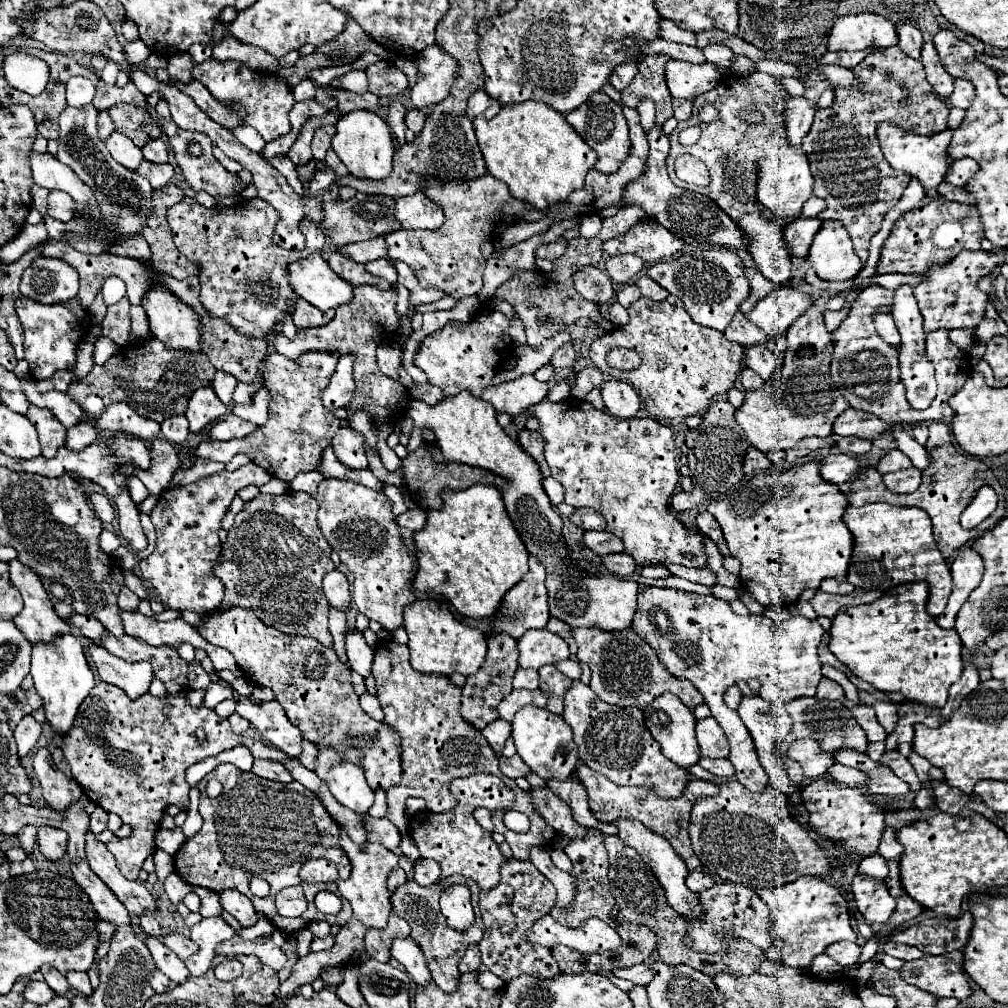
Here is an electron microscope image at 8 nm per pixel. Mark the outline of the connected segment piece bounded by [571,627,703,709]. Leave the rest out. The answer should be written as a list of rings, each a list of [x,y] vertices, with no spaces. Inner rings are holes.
[[[597,627],[587,629],[573,629],[571,635],[575,637],[579,645],[579,661],[587,663],[591,667],[591,689],[603,699],[605,703],[613,705],[635,705],[639,709],[645,709],[655,697],[661,693],[675,693],[687,707],[697,707],[703,703],[703,695],[693,687],[693,683],[685,679],[673,677],[657,659],[655,651],[631,629],[625,631],[601,631]]]

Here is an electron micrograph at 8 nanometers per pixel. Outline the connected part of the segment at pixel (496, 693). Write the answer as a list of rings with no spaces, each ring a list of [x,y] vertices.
[[[491,633],[487,643],[489,643],[489,651],[487,651],[485,663],[481,665],[481,669],[475,675],[467,677],[467,683],[463,687],[463,701],[461,701],[461,715],[465,717],[465,721],[473,723],[477,729],[487,727],[491,721],[495,721],[499,717],[497,705],[513,689],[511,681],[513,681],[513,675],[519,667],[517,639],[513,639],[511,635],[493,635]]]

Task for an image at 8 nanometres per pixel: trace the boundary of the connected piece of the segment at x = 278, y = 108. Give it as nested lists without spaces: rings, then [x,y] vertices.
[[[207,59],[201,65],[193,67],[193,79],[201,81],[215,99],[219,101],[257,101],[259,99],[259,107],[241,107],[241,119],[245,125],[255,127],[261,137],[265,141],[275,139],[277,135],[283,135],[285,131],[289,131],[289,117],[287,113],[291,111],[295,99],[291,95],[291,91],[287,91],[287,87],[277,85],[273,81],[273,75],[261,75],[251,71],[249,67],[241,65],[241,63],[233,63],[233,61],[217,61],[217,59]]]

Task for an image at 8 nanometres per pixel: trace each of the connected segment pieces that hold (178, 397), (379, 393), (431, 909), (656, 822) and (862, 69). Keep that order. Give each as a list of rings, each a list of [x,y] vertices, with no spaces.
[[[147,337],[137,339],[135,345],[129,343],[121,347],[103,365],[95,365],[87,379],[73,379],[69,385],[69,395],[81,405],[89,421],[97,421],[107,405],[115,401],[129,403],[139,415],[163,421],[173,415],[181,415],[187,409],[189,397],[199,387],[209,387],[215,377],[215,367],[209,363],[207,355],[195,355],[191,351],[171,351],[159,339]]]
[[[361,285],[355,287],[355,297],[351,303],[337,307],[335,317],[325,325],[325,327],[307,327],[307,329],[297,329],[295,339],[287,339],[283,333],[273,335],[273,347],[283,353],[285,357],[297,359],[301,353],[307,351],[327,351],[327,353],[337,353],[337,355],[353,355],[355,365],[353,365],[353,379],[355,379],[355,391],[353,399],[345,405],[349,419],[357,411],[365,411],[371,421],[375,431],[379,431],[381,425],[387,421],[393,421],[395,417],[401,417],[407,411],[409,405],[409,395],[407,389],[397,383],[397,381],[383,375],[377,367],[376,350],[383,339],[389,335],[397,335],[401,315],[397,313],[397,291],[395,287],[381,291],[373,285]]]
[[[453,875],[449,879],[445,879],[443,883],[435,883],[435,885],[429,885],[429,887],[421,887],[417,885],[415,881],[409,881],[405,883],[403,887],[399,887],[393,895],[391,895],[391,905],[393,905],[393,911],[399,913],[409,925],[411,925],[411,935],[413,939],[419,943],[421,951],[425,953],[425,959],[427,959],[427,965],[429,965],[429,971],[431,971],[431,977],[433,981],[445,991],[445,993],[453,993],[457,991],[457,983],[459,983],[459,977],[461,977],[461,971],[459,971],[459,961],[463,959],[463,953],[465,953],[465,945],[469,939],[467,933],[459,933],[455,929],[451,929],[445,921],[445,917],[441,915],[439,911],[439,897],[443,893],[445,887],[449,887],[451,883],[455,881],[463,881],[465,877],[461,875]]]
[[[581,765],[577,769],[577,777],[581,779],[581,783],[587,787],[587,793],[589,793],[589,807],[593,813],[597,813],[597,819],[603,821],[603,823],[611,823],[615,821],[617,817],[627,817],[627,819],[637,819],[641,821],[643,825],[647,825],[649,829],[657,831],[659,835],[667,837],[671,841],[671,845],[675,847],[675,851],[685,859],[687,867],[693,871],[693,869],[699,869],[701,867],[701,861],[697,859],[697,855],[693,853],[691,849],[691,841],[689,841],[689,833],[687,833],[687,827],[689,827],[689,813],[693,809],[693,803],[701,797],[713,797],[717,795],[719,791],[719,785],[717,783],[711,783],[711,781],[701,781],[701,779],[693,779],[689,781],[683,797],[679,799],[661,799],[657,797],[653,791],[649,789],[643,789],[643,787],[621,787],[621,785],[615,785],[611,781],[607,781],[603,775],[591,771],[587,765]]]
[[[899,47],[869,53],[853,71],[861,83],[851,89],[835,89],[833,105],[815,113],[813,127],[803,139],[803,149],[815,179],[813,195],[827,201],[825,211],[819,213],[821,219],[839,219],[849,229],[857,257],[865,263],[869,241],[881,229],[883,215],[897,205],[911,179],[885,161],[877,143],[877,125],[887,121],[915,135],[933,135],[947,129],[949,107],[933,95],[921,61],[913,61]]]

